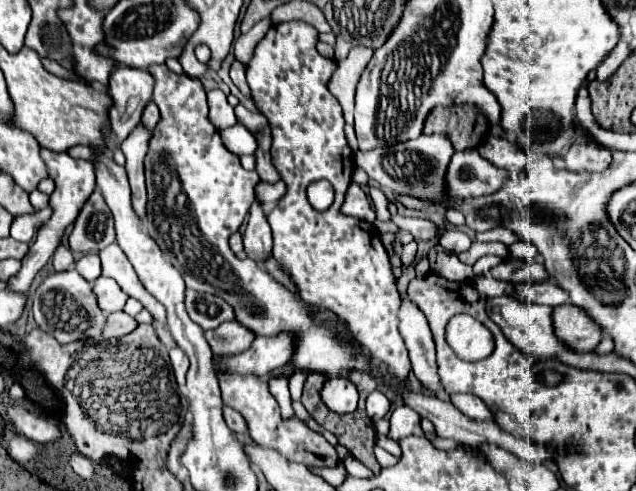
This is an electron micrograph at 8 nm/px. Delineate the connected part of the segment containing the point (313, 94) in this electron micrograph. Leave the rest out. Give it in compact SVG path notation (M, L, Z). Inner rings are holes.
M291 22L273 26L267 36L257 44L253 60L247 64L247 84L251 88L251 98L255 108L269 120L271 126L271 162L277 168L281 180L287 184L285 196L267 214L267 222L273 230L273 258L289 274L297 288L305 288L309 304L319 304L325 310L343 314L349 330L359 336L359 342L383 364L389 366L389 374L395 384L403 382L411 370L409 354L405 342L399 334L399 308L401 298L391 274L387 252L377 236L375 228L367 222L341 214L341 204L345 190L353 176L353 152L347 146L343 132L343 114L339 102L327 90L327 82L335 72L335 60L323 58L317 48L317 30L309 24ZM315 180L329 180L335 188L335 202L325 212L317 212L307 202L305 190Z

